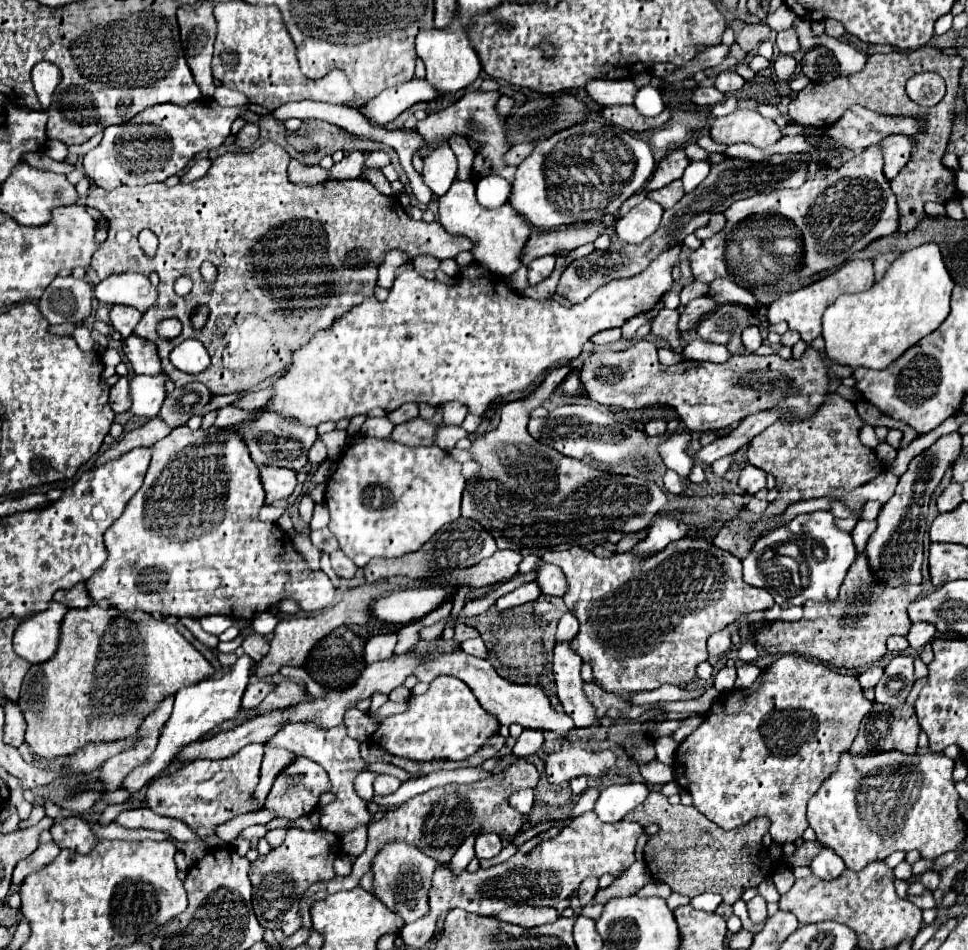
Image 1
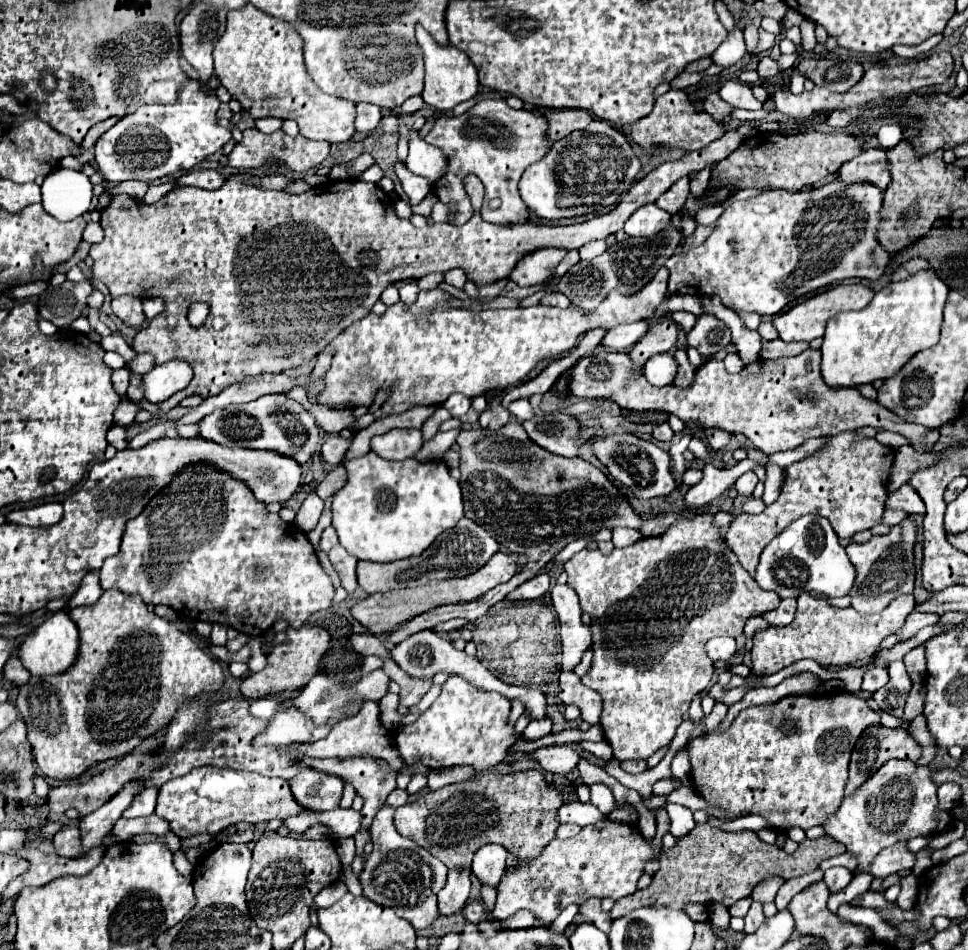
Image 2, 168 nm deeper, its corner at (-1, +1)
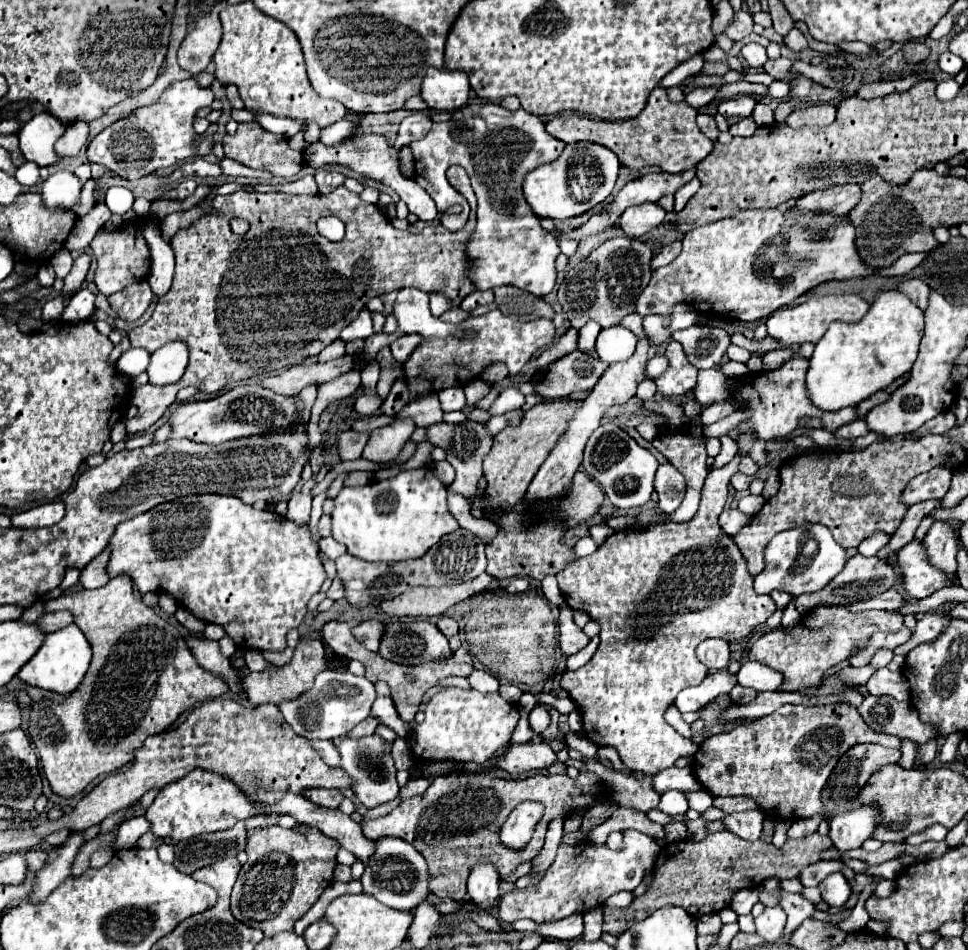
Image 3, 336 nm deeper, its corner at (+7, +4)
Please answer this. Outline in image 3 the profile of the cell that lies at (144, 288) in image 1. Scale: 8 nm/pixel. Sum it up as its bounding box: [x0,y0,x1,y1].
[62,289,96,323]

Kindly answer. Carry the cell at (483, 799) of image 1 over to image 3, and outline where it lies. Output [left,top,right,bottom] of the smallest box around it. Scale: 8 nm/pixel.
[362,773,600,901]

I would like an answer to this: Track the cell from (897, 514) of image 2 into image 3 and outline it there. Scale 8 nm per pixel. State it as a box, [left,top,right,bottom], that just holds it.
[902,467,952,505]

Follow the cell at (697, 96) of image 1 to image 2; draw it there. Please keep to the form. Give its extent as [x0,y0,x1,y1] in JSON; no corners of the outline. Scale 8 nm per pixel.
[704,94,732,122]

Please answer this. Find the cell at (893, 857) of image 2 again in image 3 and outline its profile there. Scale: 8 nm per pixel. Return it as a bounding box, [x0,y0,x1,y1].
[800,861,844,885]

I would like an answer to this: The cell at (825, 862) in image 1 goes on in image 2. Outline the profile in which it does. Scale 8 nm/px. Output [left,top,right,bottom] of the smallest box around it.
[824,866,854,894]

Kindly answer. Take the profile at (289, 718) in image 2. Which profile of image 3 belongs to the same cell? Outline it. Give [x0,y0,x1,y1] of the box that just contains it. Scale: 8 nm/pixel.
[310,739,340,767]

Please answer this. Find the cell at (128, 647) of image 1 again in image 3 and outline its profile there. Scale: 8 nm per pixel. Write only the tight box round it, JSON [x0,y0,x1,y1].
[28,575,228,797]

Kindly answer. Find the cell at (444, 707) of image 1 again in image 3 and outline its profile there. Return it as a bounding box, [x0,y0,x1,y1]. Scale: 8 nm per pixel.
[408,687,518,763]

